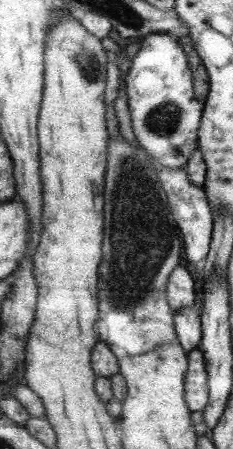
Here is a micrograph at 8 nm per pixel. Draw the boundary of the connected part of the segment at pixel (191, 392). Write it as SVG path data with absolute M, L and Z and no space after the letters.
M196 348L190 352L190 368L184 381L184 398L191 412L207 409L210 402L210 384L207 382L207 361L203 351Z

